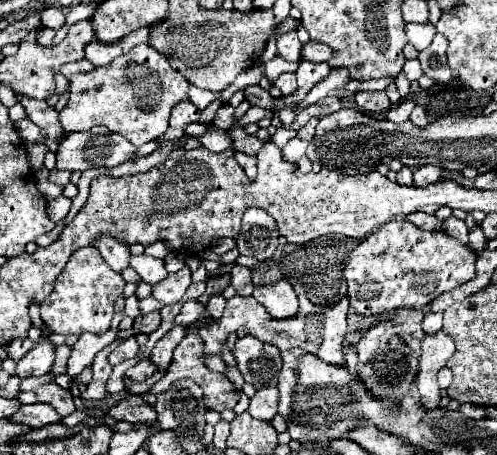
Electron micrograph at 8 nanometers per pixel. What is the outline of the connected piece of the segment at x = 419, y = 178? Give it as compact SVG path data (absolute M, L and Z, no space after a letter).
M422 165L420 169L414 171L414 183L412 185L426 187L426 185L442 179L442 173L444 173L444 169L438 165Z

